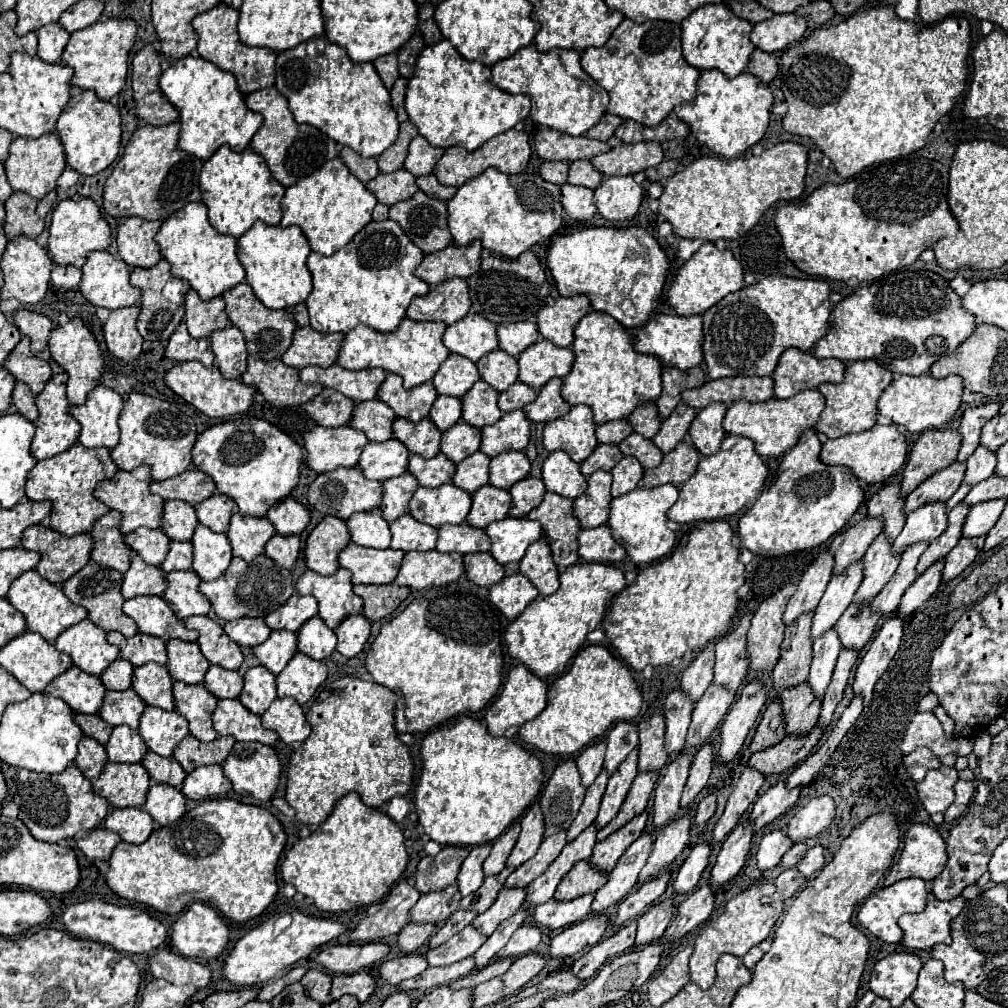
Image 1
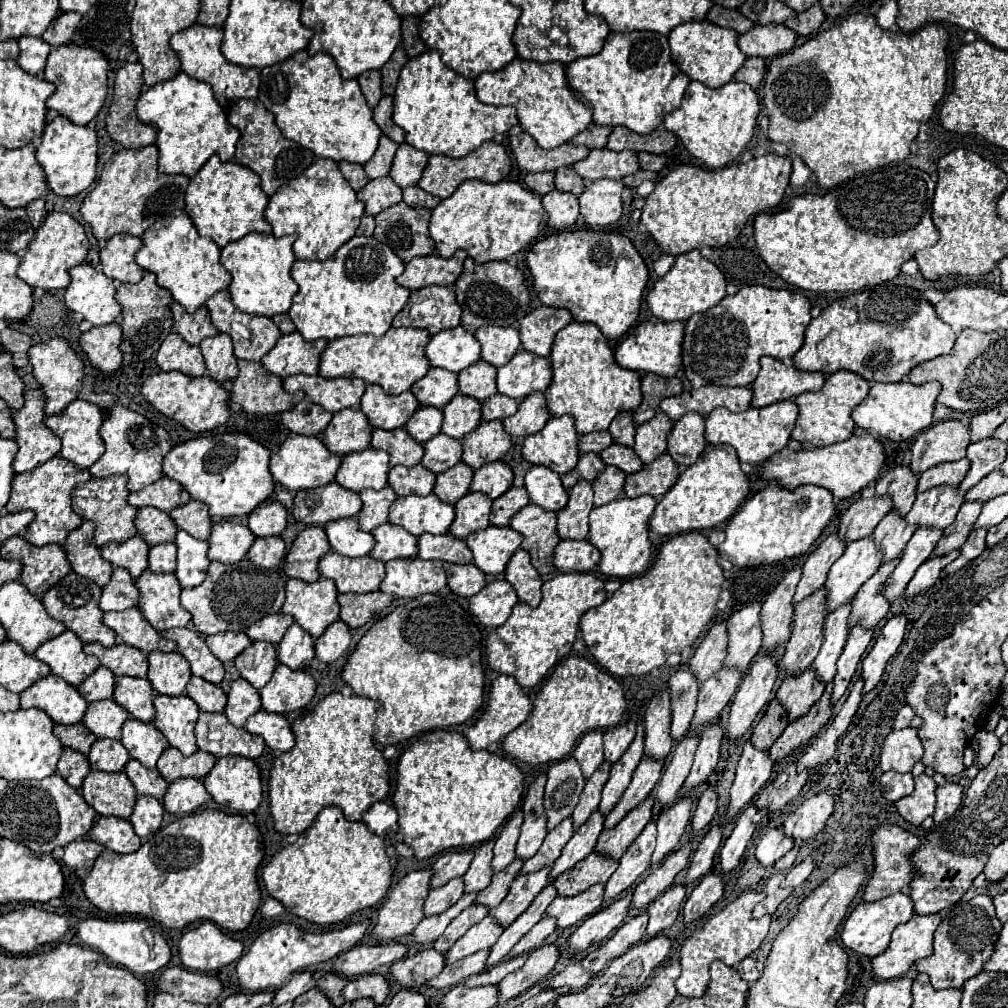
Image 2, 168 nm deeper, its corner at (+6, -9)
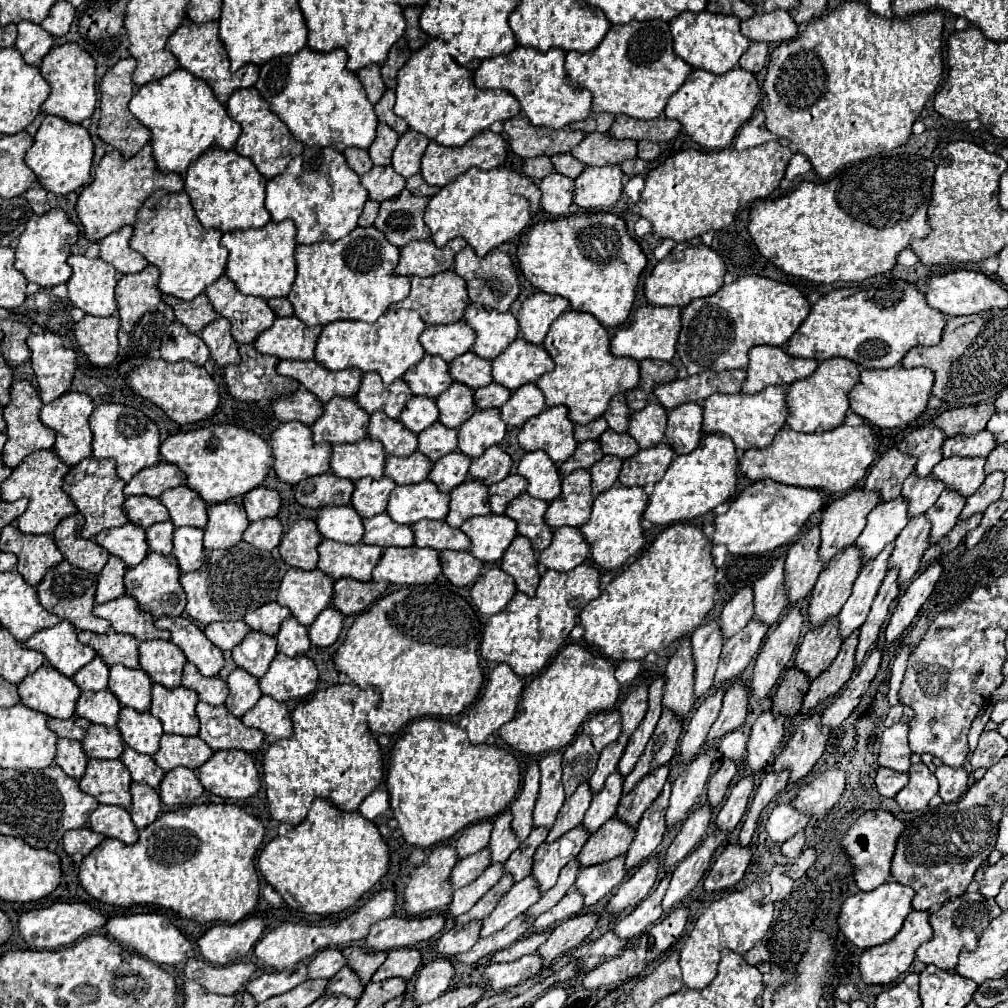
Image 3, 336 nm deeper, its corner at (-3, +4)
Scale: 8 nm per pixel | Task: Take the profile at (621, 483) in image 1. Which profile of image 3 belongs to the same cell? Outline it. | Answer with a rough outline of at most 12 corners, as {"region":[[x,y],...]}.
{"region":[[604,456],[590,468],[592,492],[600,494],[618,480],[622,460]]}

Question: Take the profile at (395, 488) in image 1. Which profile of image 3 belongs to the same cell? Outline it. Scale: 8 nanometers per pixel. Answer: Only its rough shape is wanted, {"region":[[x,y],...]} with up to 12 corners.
{"region":[[388,476],[354,482],[350,506],[362,518],[386,512]]}

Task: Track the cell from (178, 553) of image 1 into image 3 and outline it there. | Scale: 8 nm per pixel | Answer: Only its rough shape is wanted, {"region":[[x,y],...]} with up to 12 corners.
{"region":[[170,522],[148,526],[150,552],[172,554],[174,526]]}

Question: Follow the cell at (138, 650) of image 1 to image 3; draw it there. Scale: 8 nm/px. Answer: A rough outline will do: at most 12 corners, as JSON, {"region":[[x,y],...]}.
{"region":[[78,632],[108,666],[138,668],[134,636]]}

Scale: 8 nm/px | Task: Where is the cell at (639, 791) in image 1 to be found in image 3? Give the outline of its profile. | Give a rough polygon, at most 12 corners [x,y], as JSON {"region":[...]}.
{"region":[[664,710],[644,754],[624,780],[624,794],[672,760],[682,720]]}

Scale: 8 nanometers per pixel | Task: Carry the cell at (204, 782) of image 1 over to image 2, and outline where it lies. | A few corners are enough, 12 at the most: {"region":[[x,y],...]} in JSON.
{"region":[[189,777],[169,785],[163,805],[187,815],[209,799],[203,781]]}

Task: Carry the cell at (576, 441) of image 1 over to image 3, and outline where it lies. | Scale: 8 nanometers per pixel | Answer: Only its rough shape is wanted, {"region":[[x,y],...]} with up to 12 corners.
{"region":[[546,408],[518,432],[526,452],[554,464],[578,446],[568,408]]}

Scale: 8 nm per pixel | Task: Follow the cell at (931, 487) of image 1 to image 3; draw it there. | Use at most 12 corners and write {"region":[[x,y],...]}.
{"region":[[956,434],[944,442],[944,456],[982,456],[996,448],[996,438]]}

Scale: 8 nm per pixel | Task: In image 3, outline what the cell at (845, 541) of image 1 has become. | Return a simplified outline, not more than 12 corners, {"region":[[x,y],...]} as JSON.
{"region":[[890,448],[868,472],[864,490],[900,494],[916,458]]}

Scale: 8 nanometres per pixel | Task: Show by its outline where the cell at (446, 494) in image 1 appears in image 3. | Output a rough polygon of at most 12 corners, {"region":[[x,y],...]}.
{"region":[[424,480],[396,486],[386,514],[398,524],[444,520],[448,494]]}

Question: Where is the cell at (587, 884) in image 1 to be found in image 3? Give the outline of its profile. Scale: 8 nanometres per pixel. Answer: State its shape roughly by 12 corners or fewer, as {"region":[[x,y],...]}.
{"region":[[614,816],[578,854],[582,868],[626,854],[636,830]]}

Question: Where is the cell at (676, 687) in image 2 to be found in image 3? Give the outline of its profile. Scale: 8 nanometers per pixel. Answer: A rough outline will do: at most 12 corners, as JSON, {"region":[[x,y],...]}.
{"region":[[716,620],[694,630],[696,698],[708,694],[724,636]]}

